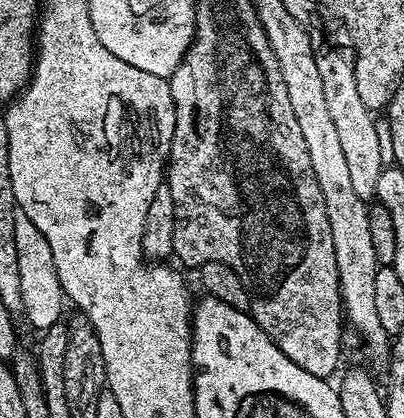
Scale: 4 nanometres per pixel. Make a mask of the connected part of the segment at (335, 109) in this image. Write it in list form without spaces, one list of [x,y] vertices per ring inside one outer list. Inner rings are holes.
[[[337,72],[334,78],[327,78],[325,80],[324,97],[327,98],[328,113],[331,114],[331,119],[334,122],[332,135],[337,136],[337,148],[341,151],[341,156],[345,159],[345,172],[349,175],[347,186],[351,190],[355,190],[355,194],[359,194],[359,198],[363,201],[369,202],[374,199],[377,193],[377,182],[379,174],[383,167],[381,161],[381,144],[383,148],[383,136],[377,133],[377,124],[374,113],[369,111],[367,106],[363,106],[363,98],[359,98],[359,86],[355,86],[353,76],[350,72]]]

